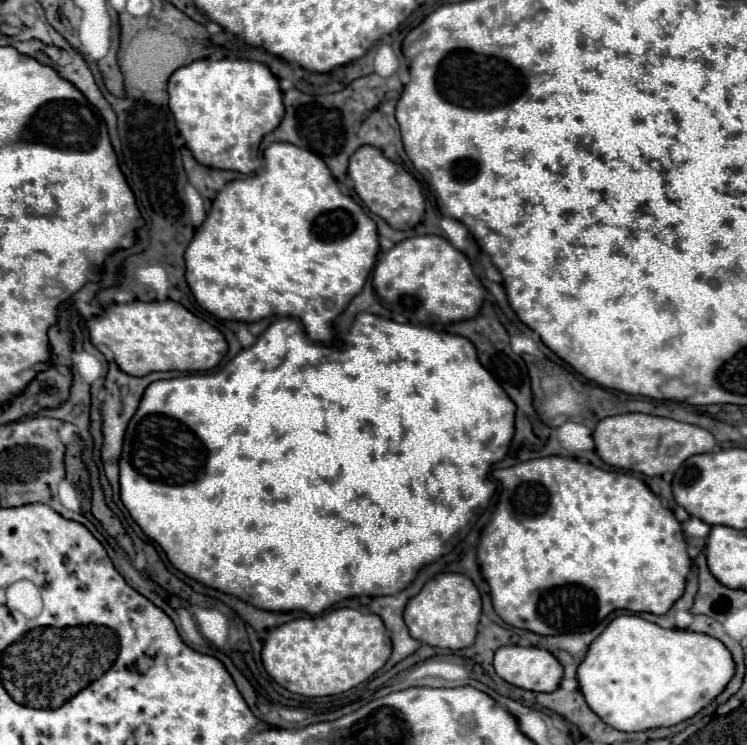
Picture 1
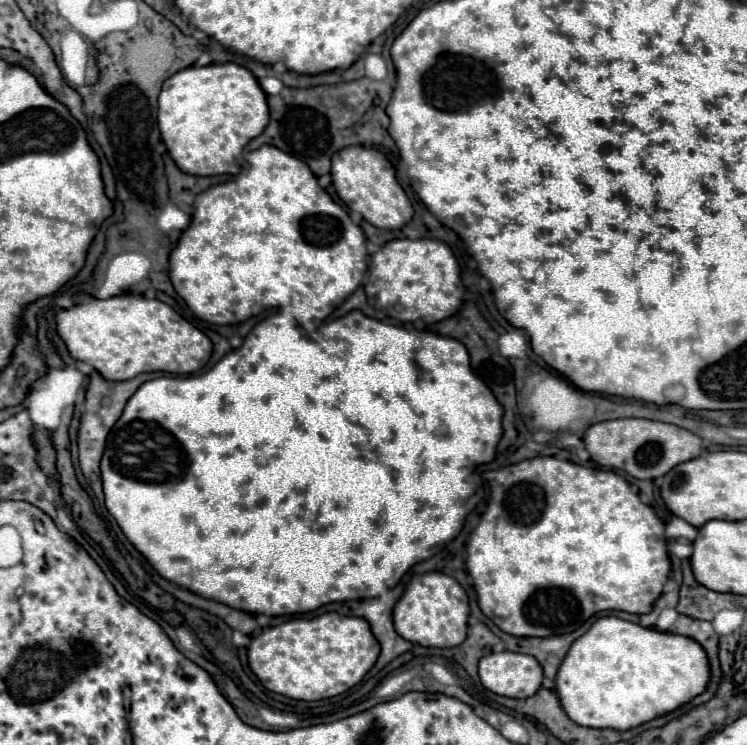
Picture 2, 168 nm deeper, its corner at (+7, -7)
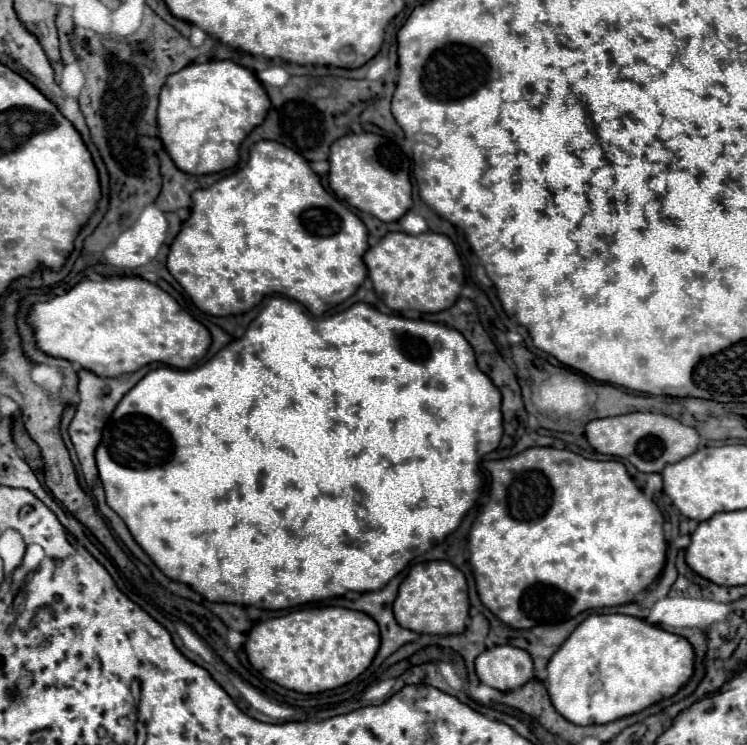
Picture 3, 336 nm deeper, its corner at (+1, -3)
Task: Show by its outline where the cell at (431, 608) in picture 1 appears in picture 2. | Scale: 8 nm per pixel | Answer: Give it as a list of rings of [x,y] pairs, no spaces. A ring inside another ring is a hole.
[[[440,571],[414,575],[404,589],[404,595],[394,605],[394,627],[396,633],[406,641],[424,647],[456,647],[466,639],[468,629],[468,595],[460,583]]]

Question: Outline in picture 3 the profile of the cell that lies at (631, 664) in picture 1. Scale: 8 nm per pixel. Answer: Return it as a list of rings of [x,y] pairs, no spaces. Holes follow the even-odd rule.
[[[590,615],[584,619],[548,663],[548,693],[556,711],[574,725],[610,723],[676,695],[694,675],[694,647],[686,637],[668,633],[630,615]]]

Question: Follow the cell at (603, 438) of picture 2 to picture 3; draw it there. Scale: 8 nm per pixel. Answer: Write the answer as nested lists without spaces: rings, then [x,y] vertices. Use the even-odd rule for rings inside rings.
[[[626,413],[618,417],[594,419],[586,425],[586,439],[598,453],[628,459],[642,473],[660,473],[666,465],[692,455],[700,445],[700,435],[694,427],[686,427],[660,413]]]

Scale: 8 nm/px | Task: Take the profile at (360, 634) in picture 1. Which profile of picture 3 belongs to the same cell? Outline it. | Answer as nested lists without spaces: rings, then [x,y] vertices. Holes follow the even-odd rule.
[[[344,607],[298,609],[282,617],[256,623],[244,645],[252,667],[270,681],[298,693],[322,693],[342,687],[364,673],[380,649],[376,621]]]

